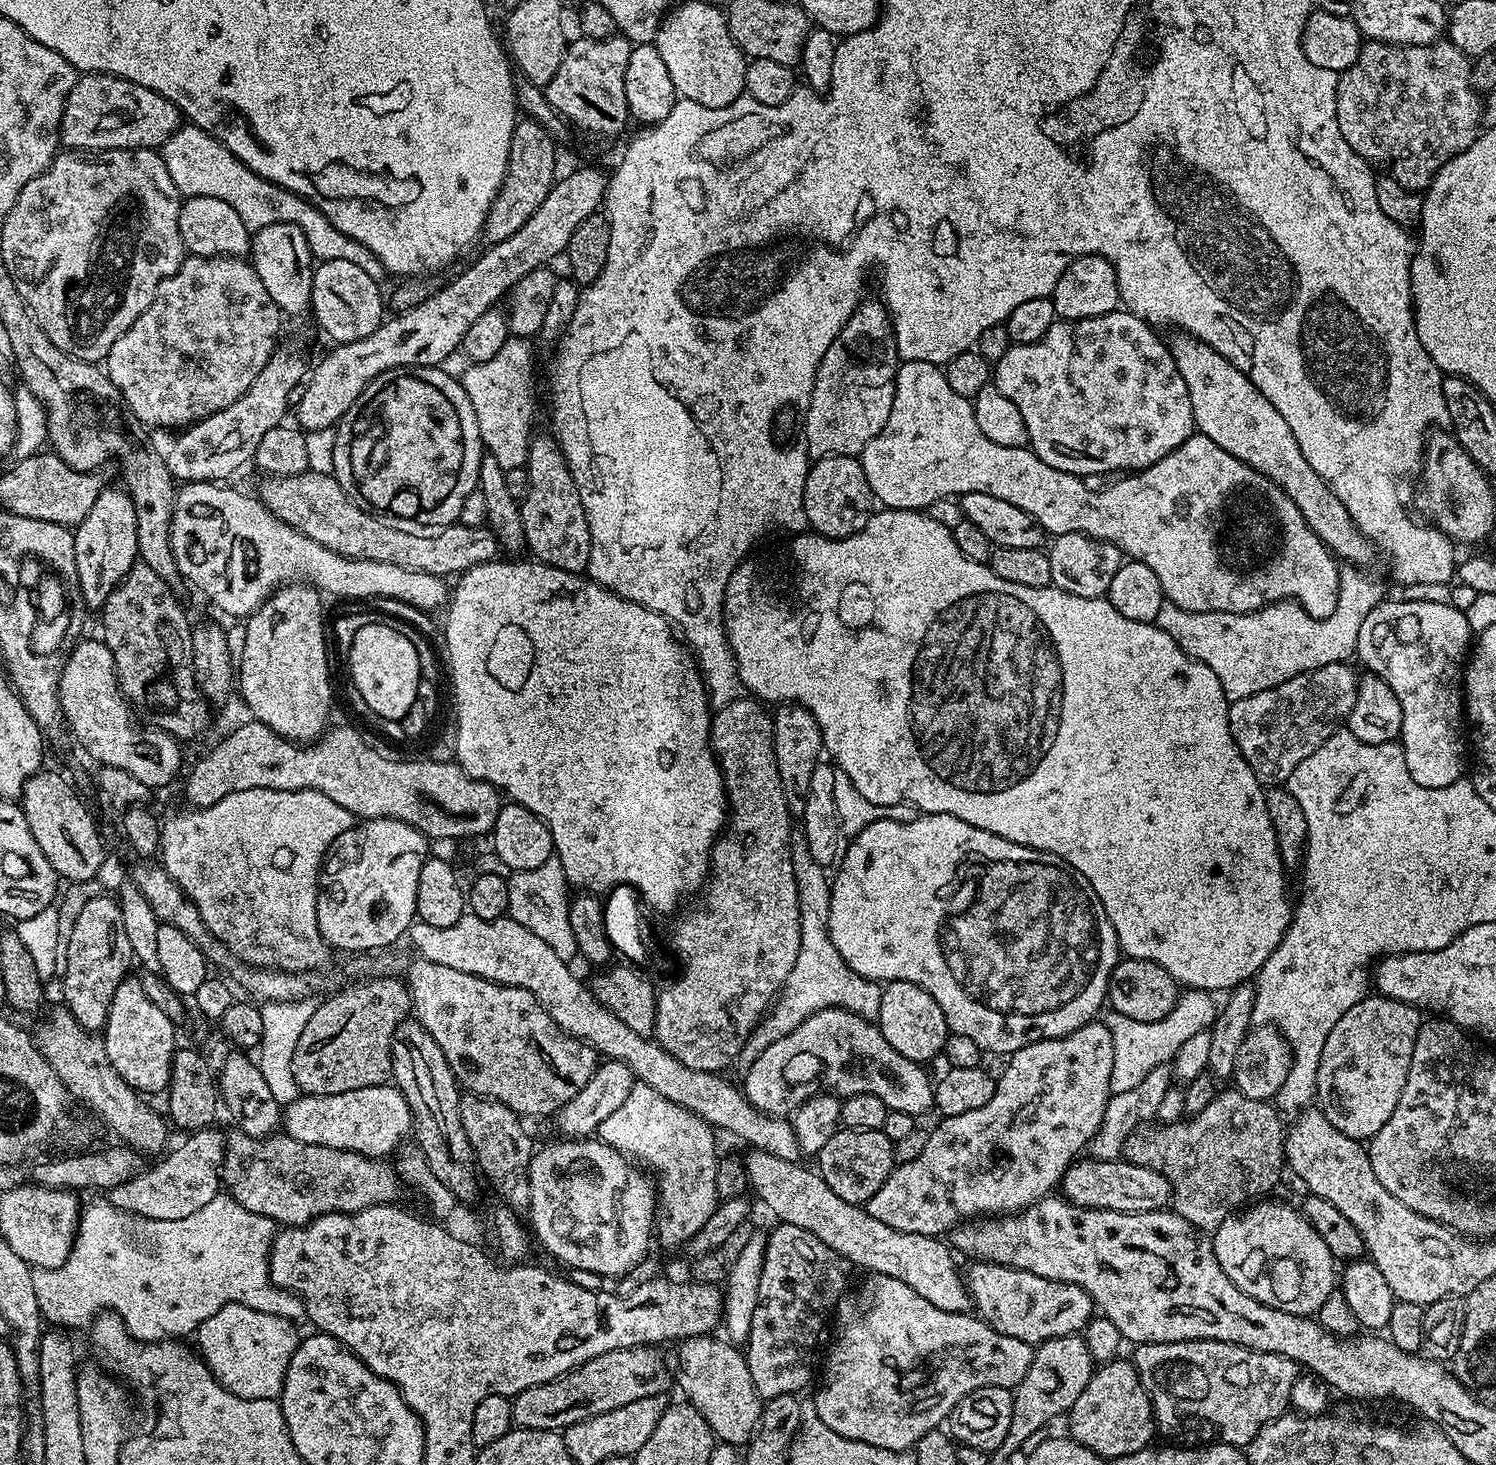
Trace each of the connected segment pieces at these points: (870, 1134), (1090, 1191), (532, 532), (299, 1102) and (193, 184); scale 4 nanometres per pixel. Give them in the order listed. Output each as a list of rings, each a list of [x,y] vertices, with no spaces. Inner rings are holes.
[[[837,1129],[816,1156],[820,1176],[838,1198],[863,1205],[881,1189],[882,1183],[895,1168],[893,1143],[879,1130]]]
[[[1080,1158],[1066,1170],[1062,1181],[1063,1199],[1079,1208],[1101,1208],[1107,1212],[1159,1212],[1169,1207],[1170,1182],[1158,1170],[1131,1164],[1129,1160]]]
[[[551,435],[538,436],[528,445],[528,492],[519,501],[524,543],[539,563],[580,574],[588,567],[592,539],[578,486],[574,486],[574,478],[560,445]]]
[[[385,1082],[378,1086],[366,1086],[362,1090],[346,1090],[342,1094],[297,1095],[283,1109],[282,1128],[287,1136],[303,1144],[388,1158],[407,1136],[409,1139],[413,1131],[412,1111],[400,1089]]]
[[[185,123],[164,143],[162,155],[166,170],[170,170],[170,178],[180,191],[181,197],[222,198],[222,202],[227,202],[229,206],[234,206],[234,210],[238,210],[238,218],[242,218],[242,222],[252,234],[275,224],[298,226],[302,234],[306,234],[306,242],[317,261],[354,262],[354,266],[362,266],[362,270],[366,270],[366,274],[370,274],[370,278],[377,282],[385,279],[384,268],[378,262],[378,258],[370,254],[370,250],[366,250],[366,246],[342,234],[342,230],[338,230],[329,222],[326,214],[319,212],[309,200],[305,200],[297,192],[286,190],[250,170],[206,130]]]

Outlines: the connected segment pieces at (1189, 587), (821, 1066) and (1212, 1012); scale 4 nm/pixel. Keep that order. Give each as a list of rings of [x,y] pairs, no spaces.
[[[909,360],[897,367],[896,389],[894,390],[894,402],[890,406],[890,418],[886,422],[886,426],[882,426],[879,434],[864,448],[862,463],[866,482],[870,482],[872,495],[879,503],[881,500],[884,508],[926,510],[938,498],[947,496],[959,498],[965,496],[967,492],[981,492],[982,494],[994,494],[994,498],[1003,498],[1005,502],[1018,506],[1018,510],[1026,510],[1026,514],[1030,514],[1030,518],[1034,518],[1044,527],[1045,533],[1049,537],[1055,538],[1062,534],[1081,532],[1087,536],[1093,536],[1095,540],[1110,542],[1114,546],[1118,546],[1125,557],[1141,560],[1143,564],[1150,566],[1150,570],[1154,570],[1154,574],[1158,574],[1158,582],[1162,582],[1165,597],[1186,612],[1256,612],[1259,608],[1264,607],[1266,602],[1295,600],[1312,614],[1317,611],[1316,604],[1326,603],[1325,605],[1327,605],[1329,603],[1328,580],[1336,582],[1340,578],[1337,557],[1333,556],[1330,549],[1320,541],[1318,534],[1314,534],[1314,530],[1310,530],[1310,526],[1304,521],[1302,510],[1298,510],[1298,506],[1294,506],[1294,502],[1290,502],[1288,495],[1275,482],[1263,476],[1258,470],[1246,466],[1246,462],[1234,458],[1234,454],[1226,454],[1226,450],[1222,450],[1222,446],[1218,446],[1218,442],[1210,442],[1210,438],[1194,434],[1186,442],[1182,442],[1182,446],[1178,446],[1173,452],[1166,454],[1166,458],[1154,462],[1154,466],[1125,475],[1123,478],[1117,479],[1120,480],[1117,484],[1112,484],[1109,488],[1102,489],[1101,492],[1091,492],[1084,485],[1087,483],[1081,477],[1062,470],[1054,470],[1054,466],[1046,466],[1046,462],[1039,460],[1031,447],[1011,448],[1010,446],[998,446],[998,442],[990,442],[990,438],[986,438],[986,434],[982,434],[982,430],[978,430],[972,400],[962,394],[954,394],[954,390],[950,390],[950,382],[946,382],[944,368],[939,364]]]
[[[823,1008],[804,1022],[786,1038],[778,1038],[762,1054],[758,1054],[747,1065],[748,1073],[744,1076],[742,1091],[744,1097],[753,1104],[759,1112],[774,1117],[787,1117],[796,1111],[798,1100],[788,1096],[792,1092],[792,1084],[808,1084],[812,1076],[821,1072],[827,1086],[836,1096],[847,1098],[858,1094],[874,1094],[885,1103],[885,1106],[894,1111],[920,1118],[923,1112],[932,1112],[934,1108],[934,1084],[923,1071],[921,1065],[914,1063],[910,1058],[898,1054],[890,1042],[881,1034],[879,1027],[871,1020],[863,1020],[857,1012],[848,1012],[845,1008]]]
[[[1187,989],[1183,991],[1174,1006],[1162,1020],[1144,1023],[1118,1012],[1111,1011],[1106,1023],[1112,1030],[1114,1042],[1114,1070],[1110,1082],[1114,1094],[1132,1090],[1146,1078],[1156,1065],[1169,1063],[1183,1043],[1192,1035],[1209,1031],[1216,1020],[1218,1004],[1215,997],[1204,989]]]

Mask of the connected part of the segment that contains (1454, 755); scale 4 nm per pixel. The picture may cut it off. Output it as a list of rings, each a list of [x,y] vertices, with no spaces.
[[[1385,599],[1370,614],[1366,614],[1366,622],[1362,622],[1362,630],[1358,630],[1358,642],[1356,643],[1355,655],[1360,656],[1360,660],[1365,664],[1367,671],[1374,676],[1380,676],[1390,690],[1394,690],[1394,698],[1398,698],[1398,706],[1402,706],[1402,730],[1398,737],[1398,743],[1404,750],[1406,766],[1418,782],[1418,786],[1427,788],[1445,788],[1450,786],[1454,781],[1461,779],[1464,772],[1464,736],[1466,740],[1466,705],[1464,702],[1464,670],[1466,661],[1470,655],[1470,645],[1473,643],[1474,633],[1467,622],[1465,613],[1457,610],[1451,602],[1444,604],[1440,600],[1391,600]]]

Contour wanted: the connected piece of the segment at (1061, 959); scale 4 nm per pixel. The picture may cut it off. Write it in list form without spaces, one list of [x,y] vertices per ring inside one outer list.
[[[937,812],[921,814],[914,822],[901,824],[893,820],[879,820],[863,828],[847,843],[835,869],[836,877],[831,877],[830,880],[832,897],[828,933],[834,942],[834,950],[842,954],[850,970],[873,982],[909,980],[922,986],[922,990],[929,992],[934,1002],[938,1002],[949,1029],[976,1042],[984,1054],[1011,1054],[1039,1040],[1069,1036],[1071,1032],[1093,1023],[1099,1017],[1096,1015],[1099,1014],[1100,1007],[1105,1007],[1108,998],[1111,972],[1121,961],[1122,953],[1114,934],[1114,926],[1110,926],[1110,918],[1106,918],[1102,898],[1094,894],[1090,882],[1081,872],[1074,870],[1074,866],[1049,852],[1039,852],[1036,848],[1015,844],[998,834],[987,832],[978,826],[970,826],[970,822],[962,822],[962,818]]]

